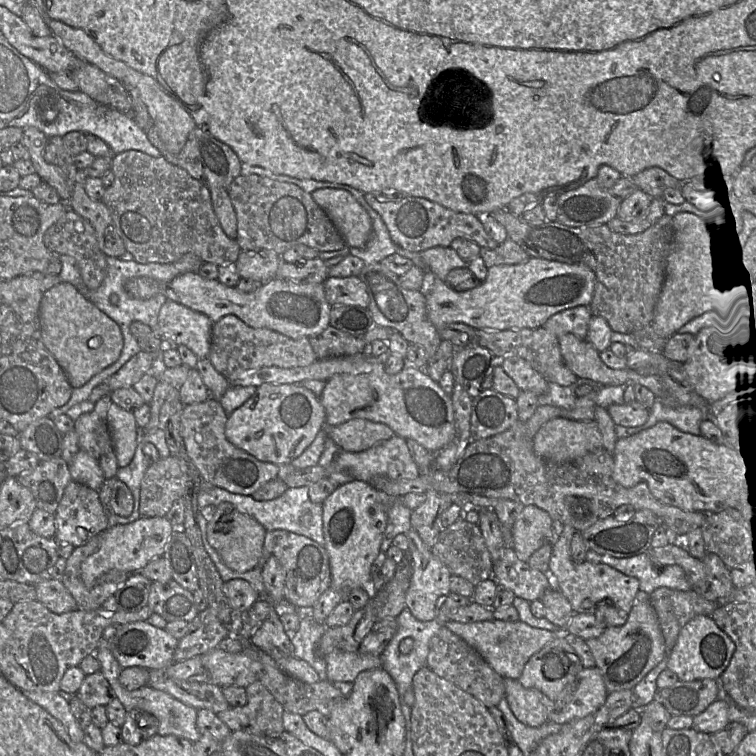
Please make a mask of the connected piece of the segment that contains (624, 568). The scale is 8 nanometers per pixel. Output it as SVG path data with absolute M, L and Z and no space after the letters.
M648 552L628 558L616 558L605 554L600 557L602 563L625 575L637 578L640 582L640 590L649 595L660 587L681 591L694 589L680 566L655 565Z

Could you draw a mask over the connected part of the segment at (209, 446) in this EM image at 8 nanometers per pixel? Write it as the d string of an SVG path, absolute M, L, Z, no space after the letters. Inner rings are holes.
M209 397L204 402L185 405L181 415L181 435L190 457L203 481L229 492L252 495L258 488L273 479L284 480L295 470L292 463L275 464L260 461L253 455L236 447L227 439L225 426L227 414L220 402Z

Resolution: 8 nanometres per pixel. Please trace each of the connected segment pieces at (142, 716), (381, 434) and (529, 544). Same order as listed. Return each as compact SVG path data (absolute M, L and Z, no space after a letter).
M140 709L129 710L121 727L123 742L138 745L157 734L158 728L159 721L154 715Z
M354 418L329 427L329 437L348 452L367 450L394 435L394 431L382 422Z
M524 506L512 528L513 549L520 560L527 562L536 550L551 539L552 521L541 508Z

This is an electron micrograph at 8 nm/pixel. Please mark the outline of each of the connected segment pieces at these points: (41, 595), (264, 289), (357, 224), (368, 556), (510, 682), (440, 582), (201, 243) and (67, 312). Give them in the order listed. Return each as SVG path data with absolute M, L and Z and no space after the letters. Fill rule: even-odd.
M50 578L34 585L37 600L56 614L78 610L77 603L61 580Z
M187 272L179 274L168 284L159 283L149 277L133 277L125 283L128 294L135 299L149 299L158 294L164 294L168 300L182 304L190 309L207 315L212 322L219 321L227 315L234 315L252 328L266 328L283 334L292 339L313 337L321 334L330 325L331 304L327 301L323 284L301 283L281 278L273 278L253 292L243 292L236 287L228 287L218 279L209 280L198 273Z
M321 188L311 195L329 216L349 248L365 247L372 231L372 221L368 212L351 193Z
M352 480L340 484L322 503L324 547L331 570L330 587L345 594L346 599L353 589L370 588L371 565L380 552L388 506L395 499L401 499L408 508L414 510L424 502L425 494L391 496L368 482Z
M504 678L505 696L515 717L530 727L547 723L554 701L535 688L525 688L518 680Z
M410 529L407 533L408 550L406 557L412 561L413 575L410 586L407 590L405 603L412 615L423 622L434 620L440 611L440 608L450 592L449 569L432 553L423 542L418 532Z
M126 150L113 156L111 170L114 173L114 181L110 186L105 188L101 202L104 203L108 208L115 228L125 245L126 251L133 255L135 261L141 264L170 264L179 260L185 254L193 253L200 257L203 262L210 262L219 267L222 265L235 263L235 261L238 259L241 252L240 246L235 239L229 238L223 231L213 209L209 188L201 181L193 178L185 169L171 164L164 158L163 155L160 157L153 157L139 150Z
M61 282L44 293L40 306L40 326L46 348L61 366L73 388L82 387L93 376L114 364L123 349L123 335L119 325L68 282Z

